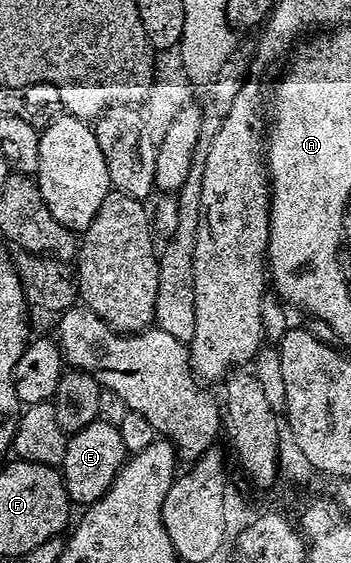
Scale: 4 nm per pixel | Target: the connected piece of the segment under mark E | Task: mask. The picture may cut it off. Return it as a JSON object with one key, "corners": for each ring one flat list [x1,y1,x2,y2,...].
{"corners":[[101,418,94,420,84,430,73,433,67,439,64,462,60,465,62,479,66,482,66,492,75,505,94,504,108,489,128,459,124,442,120,438,118,426]]}

